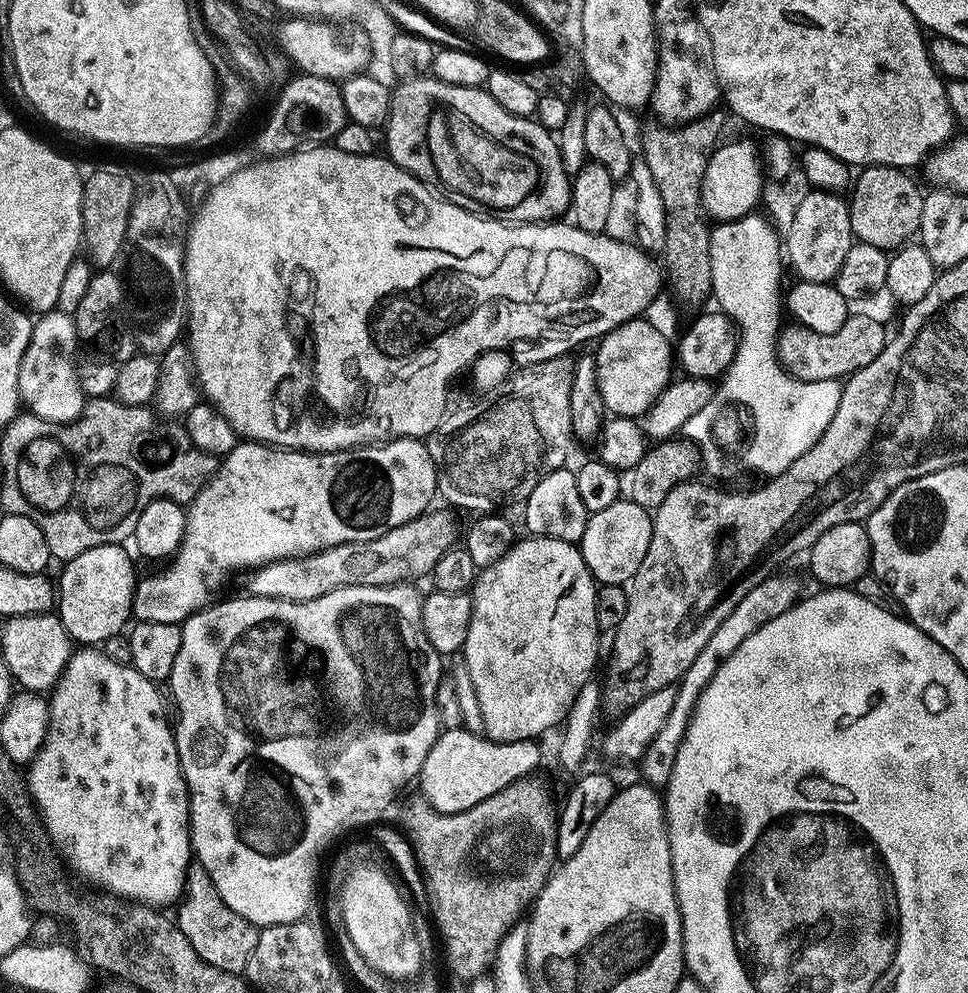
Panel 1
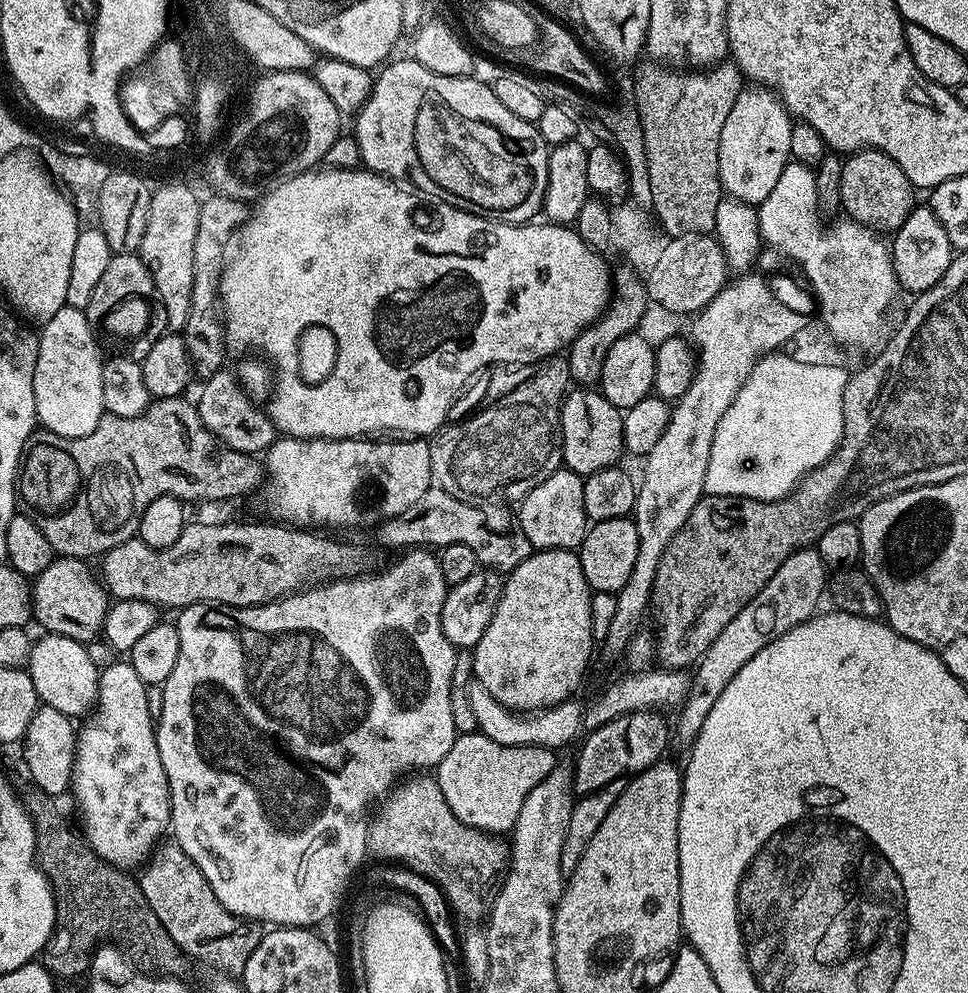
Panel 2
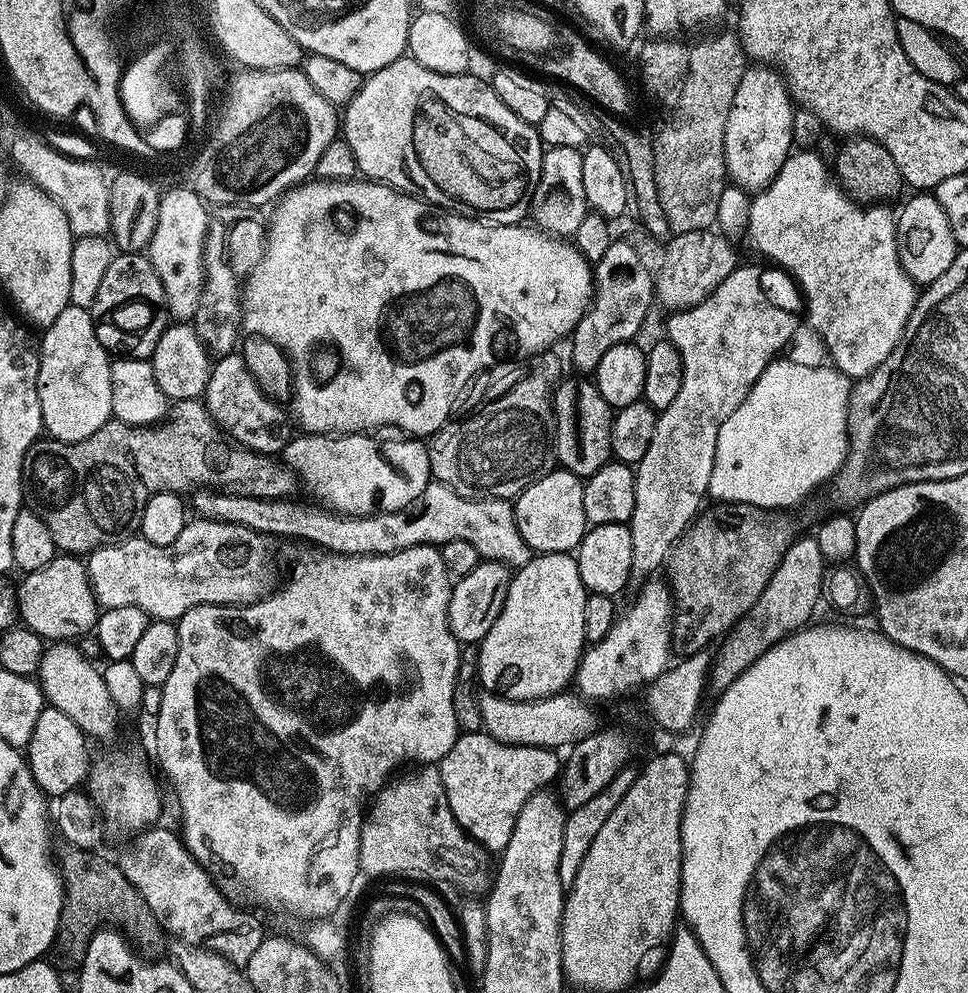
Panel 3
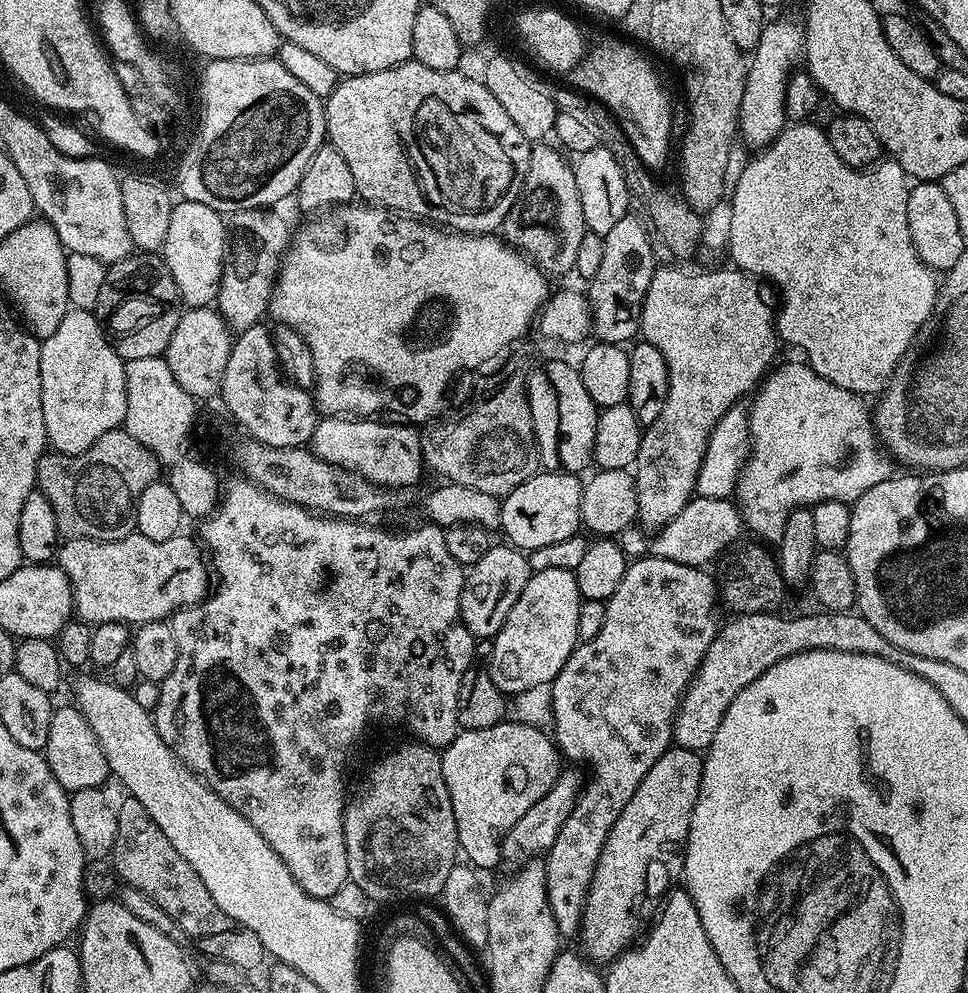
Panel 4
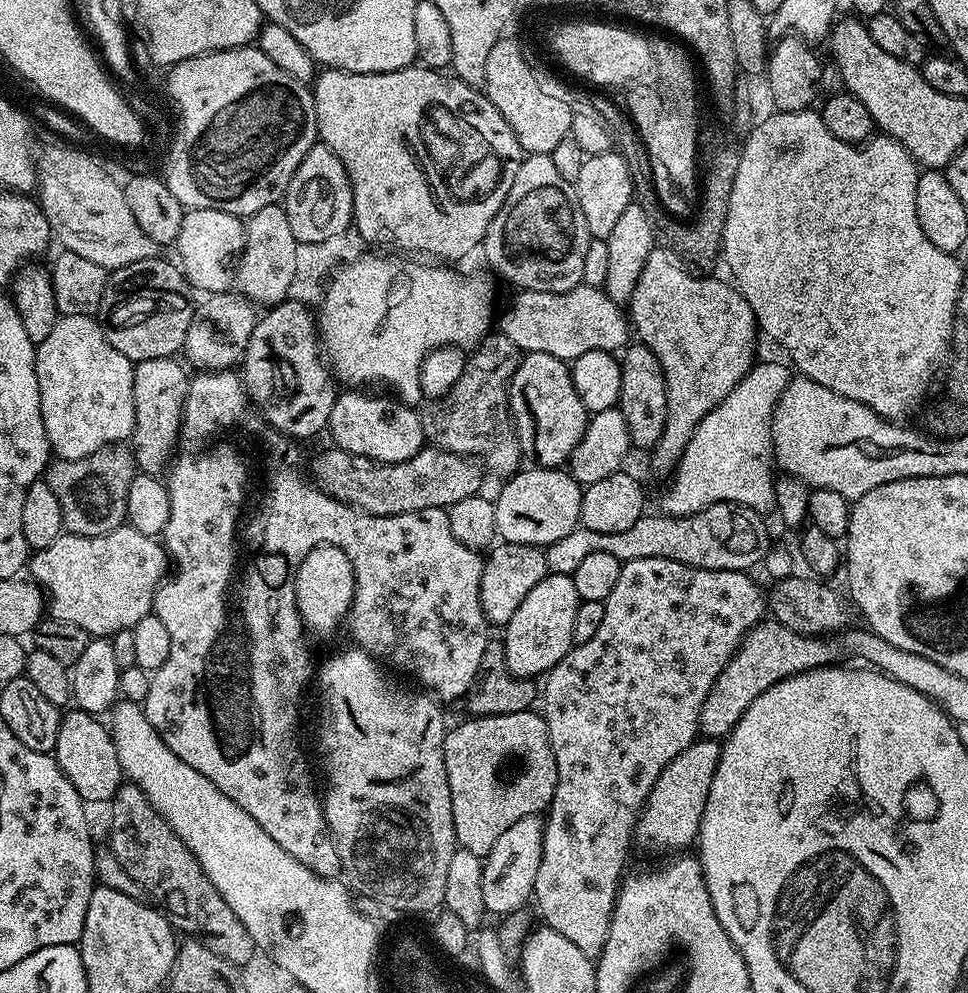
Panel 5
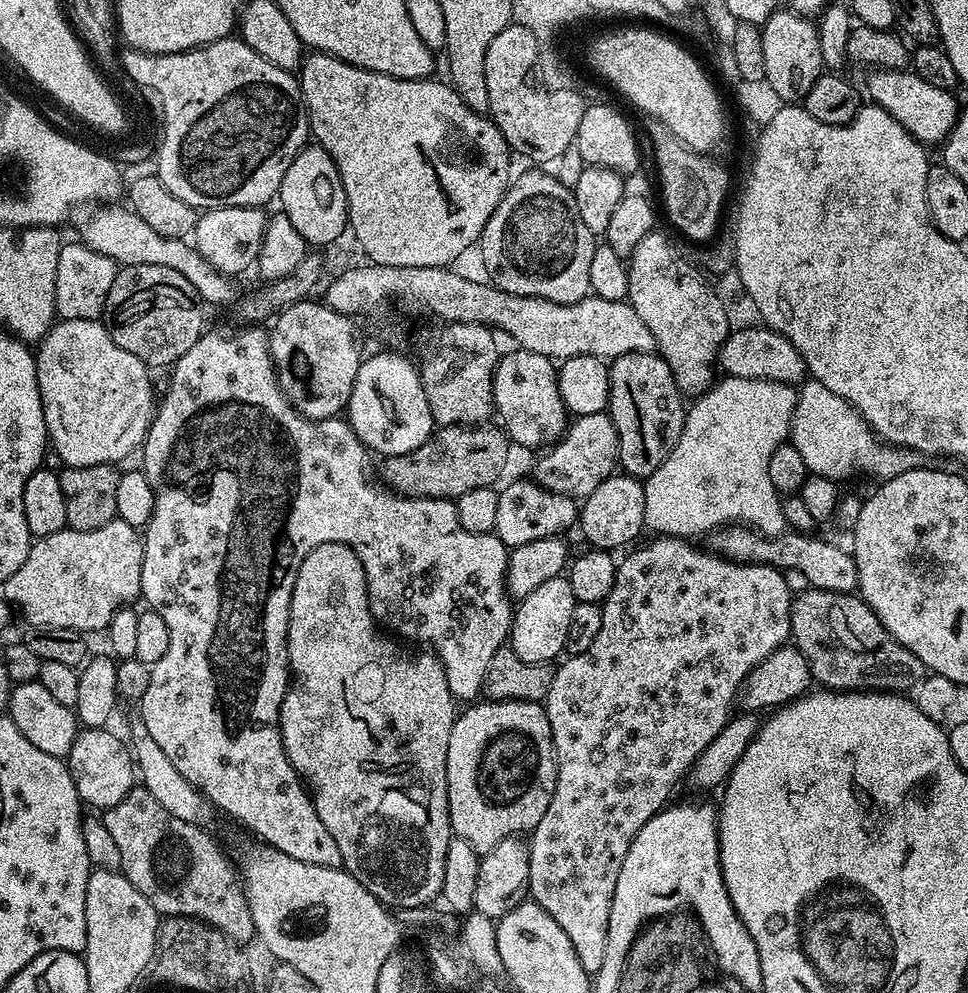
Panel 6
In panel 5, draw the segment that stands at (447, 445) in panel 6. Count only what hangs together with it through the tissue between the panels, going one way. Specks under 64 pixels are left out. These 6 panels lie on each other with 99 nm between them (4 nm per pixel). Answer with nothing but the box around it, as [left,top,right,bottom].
[314,446,486,516]

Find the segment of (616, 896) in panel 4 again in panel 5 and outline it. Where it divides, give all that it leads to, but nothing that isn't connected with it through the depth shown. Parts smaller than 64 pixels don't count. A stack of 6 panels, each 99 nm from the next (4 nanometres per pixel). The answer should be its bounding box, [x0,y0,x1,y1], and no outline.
[634,738,721,854]

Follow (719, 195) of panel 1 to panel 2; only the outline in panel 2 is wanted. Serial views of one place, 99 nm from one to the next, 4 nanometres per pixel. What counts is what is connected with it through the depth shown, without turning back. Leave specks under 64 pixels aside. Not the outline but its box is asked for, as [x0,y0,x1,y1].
[718,88,792,206]

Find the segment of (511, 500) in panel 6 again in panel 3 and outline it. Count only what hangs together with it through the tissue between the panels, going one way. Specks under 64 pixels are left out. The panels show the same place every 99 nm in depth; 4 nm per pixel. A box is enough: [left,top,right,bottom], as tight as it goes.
[512,467,590,554]

